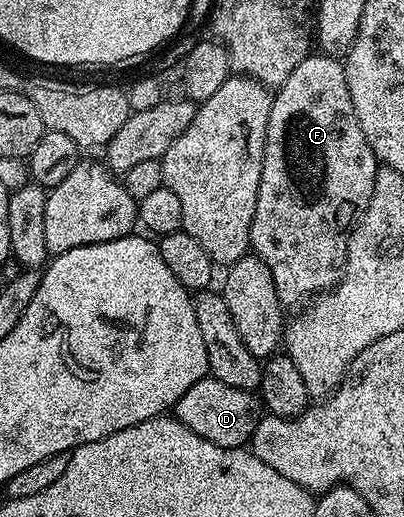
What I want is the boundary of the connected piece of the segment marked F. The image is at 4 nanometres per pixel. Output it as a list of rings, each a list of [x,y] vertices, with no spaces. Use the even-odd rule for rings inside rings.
[[[320,51],[305,57],[303,63],[299,63],[299,67],[295,67],[295,71],[291,71],[291,75],[287,75],[285,82],[273,93],[271,115],[267,119],[259,199],[257,200],[257,210],[255,211],[255,219],[251,223],[251,235],[249,236],[252,252],[269,268],[271,279],[275,279],[275,291],[279,295],[282,306],[290,307],[289,305],[297,304],[297,306],[300,306],[306,299],[332,289],[340,281],[341,274],[345,272],[349,235],[353,232],[354,225],[357,224],[361,214],[369,205],[378,168],[377,156],[373,154],[367,139],[363,135],[363,127],[359,127],[359,119],[355,115],[355,103],[351,103],[351,91],[347,87],[344,64],[336,56],[326,55]]]

